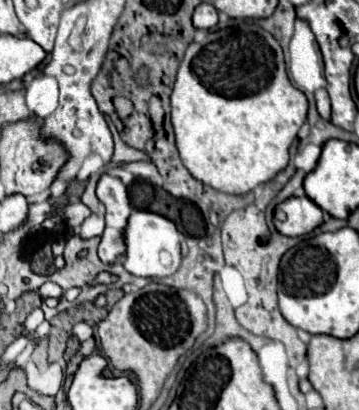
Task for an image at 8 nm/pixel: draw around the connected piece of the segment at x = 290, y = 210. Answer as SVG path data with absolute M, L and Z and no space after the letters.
M307 196L287 198L275 206L273 224L285 236L303 236L323 222L321 208Z

